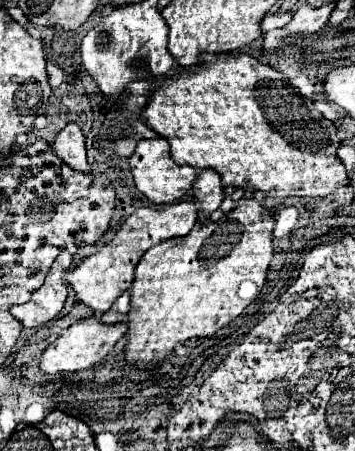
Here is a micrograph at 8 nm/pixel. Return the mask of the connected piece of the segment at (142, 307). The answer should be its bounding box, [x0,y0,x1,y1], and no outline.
[125,199,275,369]

